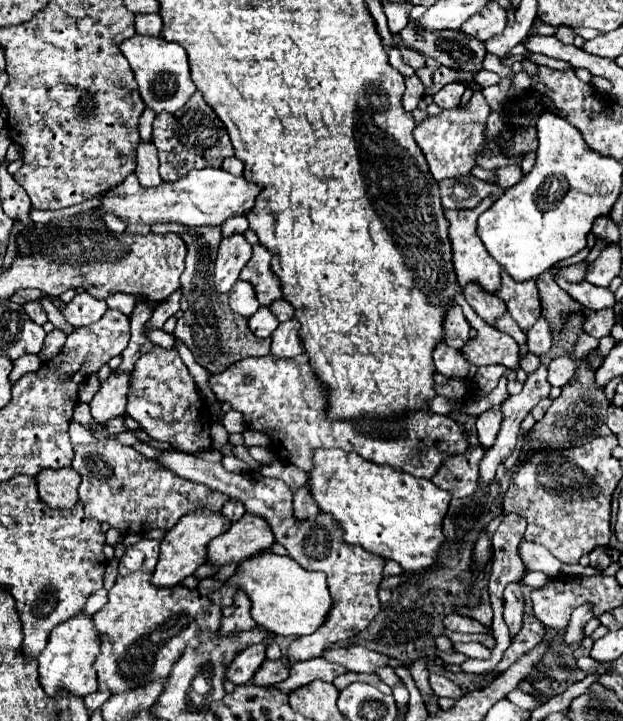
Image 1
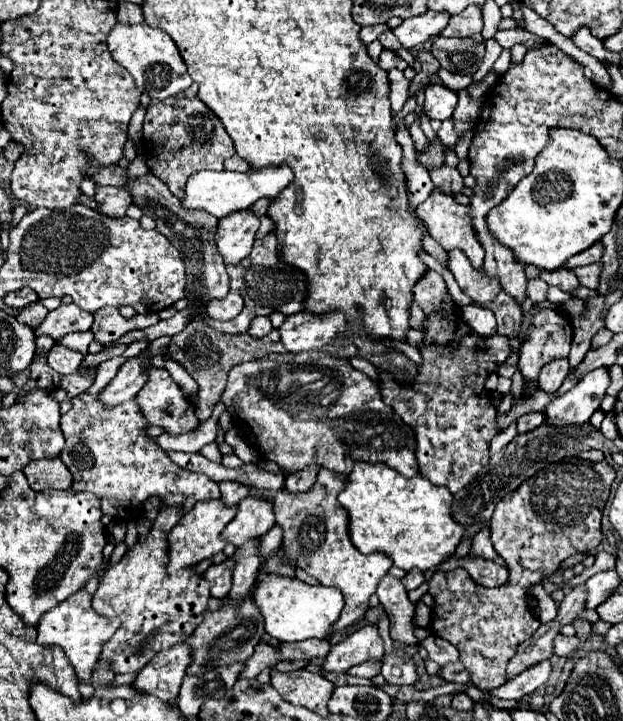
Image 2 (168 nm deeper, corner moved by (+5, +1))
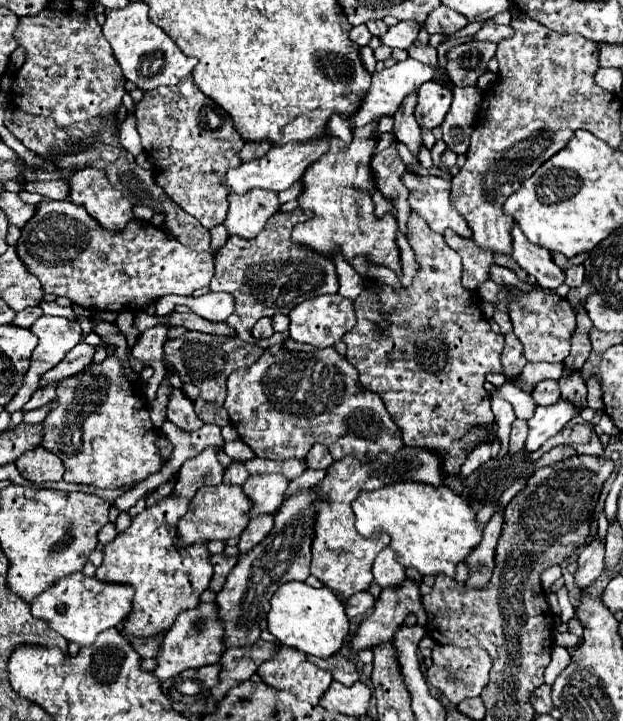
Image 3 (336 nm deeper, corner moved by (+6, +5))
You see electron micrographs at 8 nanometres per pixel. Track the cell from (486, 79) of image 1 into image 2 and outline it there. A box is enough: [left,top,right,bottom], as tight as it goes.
[437,67,473,91]

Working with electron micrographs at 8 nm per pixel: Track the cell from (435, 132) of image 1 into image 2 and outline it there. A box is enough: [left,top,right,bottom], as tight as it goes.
[417,141,445,169]

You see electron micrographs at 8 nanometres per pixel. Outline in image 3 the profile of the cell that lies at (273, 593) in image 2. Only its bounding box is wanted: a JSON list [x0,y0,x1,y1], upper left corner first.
[268,581,348,657]

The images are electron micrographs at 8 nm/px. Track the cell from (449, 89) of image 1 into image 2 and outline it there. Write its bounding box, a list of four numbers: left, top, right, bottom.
[425,85,457,121]

